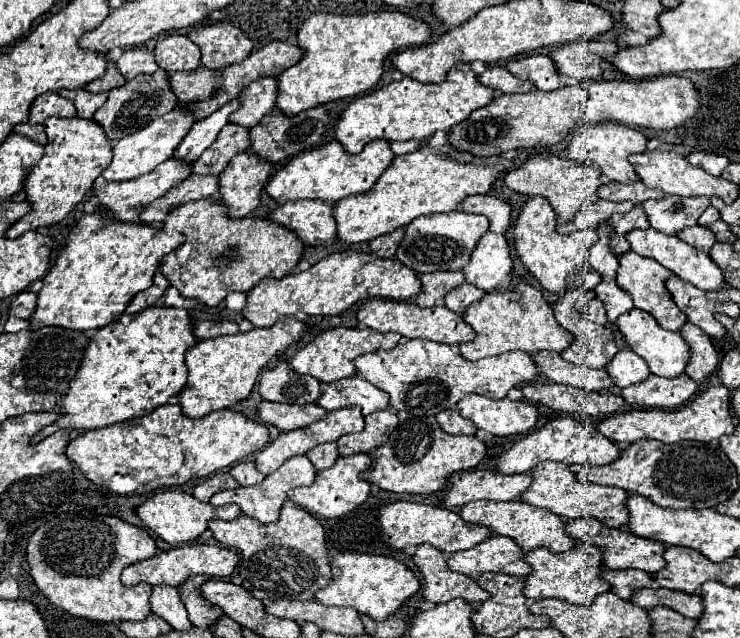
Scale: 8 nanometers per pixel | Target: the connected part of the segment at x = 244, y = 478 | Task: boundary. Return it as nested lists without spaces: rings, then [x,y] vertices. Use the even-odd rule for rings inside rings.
[[[241,462],[237,466],[231,468],[233,478],[241,484],[241,486],[253,486],[259,484],[265,476],[255,468],[255,462]]]

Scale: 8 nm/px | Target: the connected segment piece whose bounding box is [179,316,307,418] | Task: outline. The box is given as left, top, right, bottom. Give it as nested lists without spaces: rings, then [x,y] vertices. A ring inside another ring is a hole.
[[[283,316],[271,328],[253,328],[251,332],[239,332],[235,336],[219,336],[201,340],[187,350],[185,362],[189,368],[187,386],[179,394],[179,404],[189,418],[203,418],[215,410],[229,408],[247,398],[263,370],[263,366],[277,354],[299,342],[307,324],[295,316]]]

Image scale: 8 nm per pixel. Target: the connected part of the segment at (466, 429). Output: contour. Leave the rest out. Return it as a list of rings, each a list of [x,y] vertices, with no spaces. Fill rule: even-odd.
[[[443,410],[435,418],[437,418],[437,424],[449,434],[459,436],[459,434],[475,434],[477,432],[475,424],[469,422],[467,418],[463,418],[457,410]]]

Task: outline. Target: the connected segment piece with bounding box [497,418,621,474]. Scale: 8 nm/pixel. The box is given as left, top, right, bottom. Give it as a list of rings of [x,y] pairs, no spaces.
[[[555,418],[547,422],[543,428],[535,430],[533,434],[525,436],[519,440],[511,450],[507,450],[497,464],[497,472],[501,474],[529,474],[533,466],[545,462],[545,460],[557,460],[557,462],[567,462],[567,464],[589,464],[589,466],[601,466],[615,462],[619,458],[621,450],[619,446],[605,438],[603,434],[597,434],[595,428],[573,420],[573,418]]]

